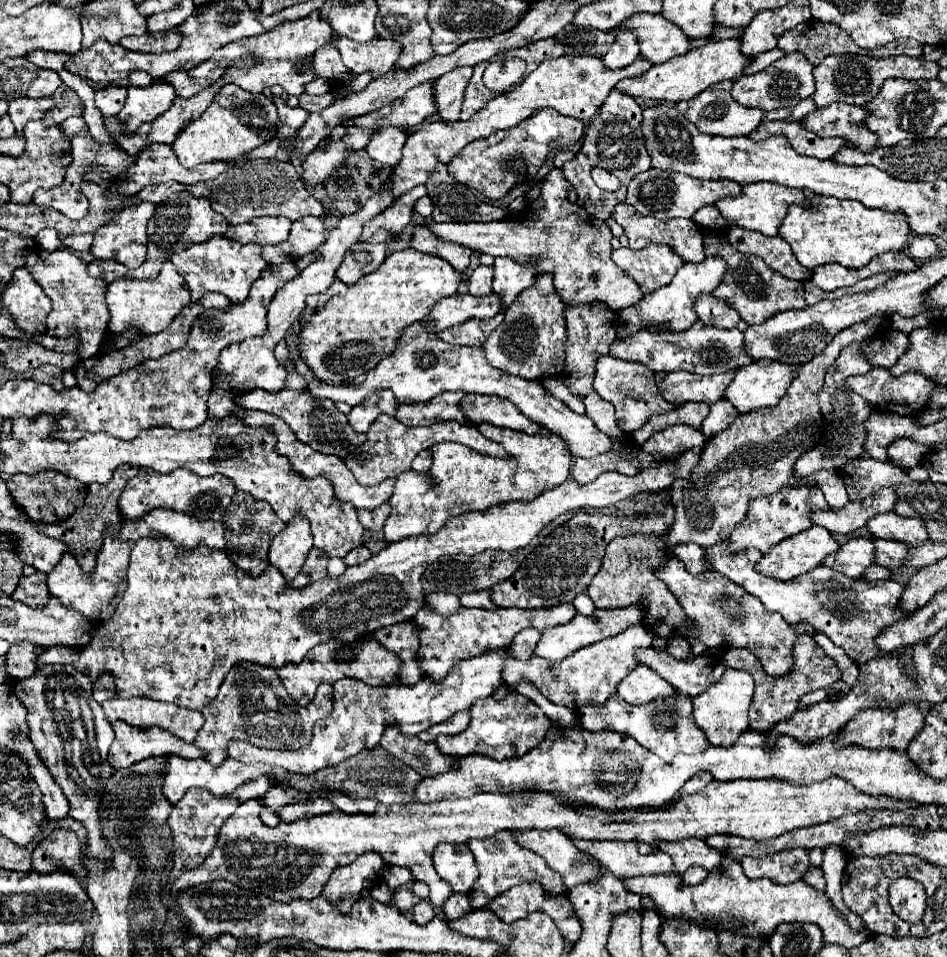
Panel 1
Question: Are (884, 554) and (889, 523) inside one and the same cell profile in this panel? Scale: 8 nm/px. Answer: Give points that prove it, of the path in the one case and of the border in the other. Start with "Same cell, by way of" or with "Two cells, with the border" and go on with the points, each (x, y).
Two cells, with the border (872, 538), (905, 543), (905, 545), (909, 548)

